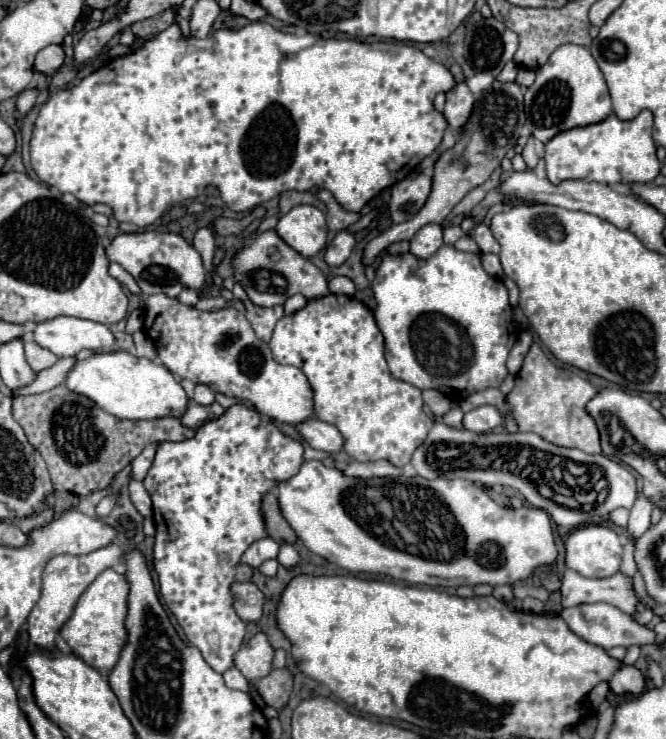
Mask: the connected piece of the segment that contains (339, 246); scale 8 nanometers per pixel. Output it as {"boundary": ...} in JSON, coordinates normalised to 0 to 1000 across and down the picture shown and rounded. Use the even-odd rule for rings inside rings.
{"boundary":[[[511,313],[505,315],[505,321],[498,323],[498,329],[489,334],[489,342],[486,342],[486,353],[495,359],[495,361],[511,361],[529,342],[529,334],[532,334],[532,318],[523,315],[523,313]]]}

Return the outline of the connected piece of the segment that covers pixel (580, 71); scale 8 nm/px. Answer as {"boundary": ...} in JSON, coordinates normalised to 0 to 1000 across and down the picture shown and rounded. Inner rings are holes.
{"boundary":[[[841,61],[805,96],[805,110],[790,120],[787,134],[790,169],[814,194],[823,194],[835,180],[901,166],[919,153],[919,137],[907,101],[886,69],[871,61]]]}

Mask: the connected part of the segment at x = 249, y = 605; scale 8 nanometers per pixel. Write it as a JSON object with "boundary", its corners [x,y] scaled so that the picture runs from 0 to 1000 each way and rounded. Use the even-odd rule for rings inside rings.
{"boundary":[[[348,789],[351,827],[363,840],[387,840],[393,832],[396,805],[381,789]]]}

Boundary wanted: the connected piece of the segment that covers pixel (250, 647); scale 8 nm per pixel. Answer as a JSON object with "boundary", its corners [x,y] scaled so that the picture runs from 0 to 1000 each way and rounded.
{"boundary":[[[384,857],[351,884],[351,903],[360,905],[372,922],[387,922],[408,908],[408,889],[411,878],[405,876],[399,859]]]}

